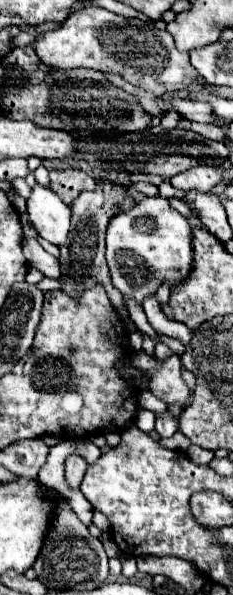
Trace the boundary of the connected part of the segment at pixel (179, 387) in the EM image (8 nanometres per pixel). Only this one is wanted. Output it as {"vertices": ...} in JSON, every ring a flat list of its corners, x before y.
{"vertices":[[144,351,134,355,134,367,150,373,150,391,168,405,188,407,190,389,180,377,180,355,170,355,166,361,156,363,156,357,148,357]]}

